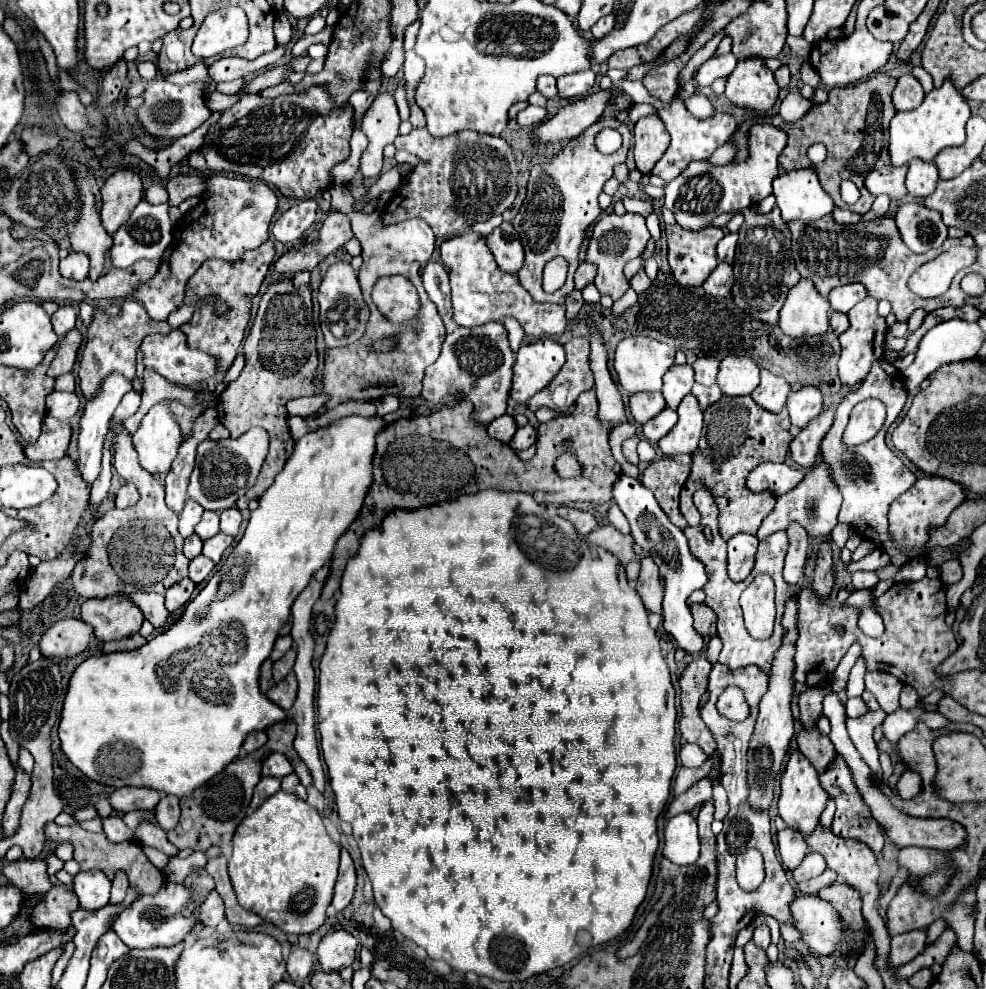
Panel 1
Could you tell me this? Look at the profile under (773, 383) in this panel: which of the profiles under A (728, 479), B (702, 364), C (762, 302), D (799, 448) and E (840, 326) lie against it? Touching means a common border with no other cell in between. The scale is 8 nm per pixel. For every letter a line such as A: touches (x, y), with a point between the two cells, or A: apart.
A: touches (762, 408)
B: apart
C: apart
D: apart
E: apart

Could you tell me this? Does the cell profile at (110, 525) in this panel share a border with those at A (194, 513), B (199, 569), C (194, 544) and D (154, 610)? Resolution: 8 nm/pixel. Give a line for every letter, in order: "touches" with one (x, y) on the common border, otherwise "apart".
A: touches (178, 528)
B: touches (187, 568)
C: touches (184, 552)
D: touches (146, 591)

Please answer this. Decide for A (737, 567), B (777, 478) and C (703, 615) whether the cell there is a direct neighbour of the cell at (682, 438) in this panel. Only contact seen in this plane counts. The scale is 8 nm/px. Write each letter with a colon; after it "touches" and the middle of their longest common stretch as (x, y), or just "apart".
A: apart
B: apart
C: apart

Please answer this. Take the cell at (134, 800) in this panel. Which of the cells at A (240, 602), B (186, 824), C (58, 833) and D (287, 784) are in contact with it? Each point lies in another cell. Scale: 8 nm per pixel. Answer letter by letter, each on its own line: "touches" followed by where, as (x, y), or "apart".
A: touches (139, 786)
B: apart
C: apart
D: apart

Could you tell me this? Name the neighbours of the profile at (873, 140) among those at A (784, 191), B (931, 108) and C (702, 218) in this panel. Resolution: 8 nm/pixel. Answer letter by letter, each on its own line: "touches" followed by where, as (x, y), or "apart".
A: touches (805, 168)
B: touches (887, 136)
C: touches (786, 141)

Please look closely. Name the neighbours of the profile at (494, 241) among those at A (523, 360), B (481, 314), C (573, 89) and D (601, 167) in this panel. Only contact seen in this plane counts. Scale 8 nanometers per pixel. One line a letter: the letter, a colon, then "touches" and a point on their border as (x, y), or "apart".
A: apart
B: touches (495, 259)
C: apart
D: touches (521, 244)

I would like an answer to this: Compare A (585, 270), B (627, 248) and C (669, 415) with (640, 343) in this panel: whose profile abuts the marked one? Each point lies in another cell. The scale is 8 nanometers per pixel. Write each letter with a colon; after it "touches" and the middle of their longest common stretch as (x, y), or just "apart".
A: apart
B: apart
C: apart

